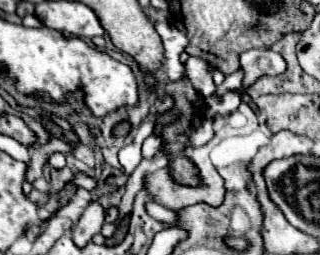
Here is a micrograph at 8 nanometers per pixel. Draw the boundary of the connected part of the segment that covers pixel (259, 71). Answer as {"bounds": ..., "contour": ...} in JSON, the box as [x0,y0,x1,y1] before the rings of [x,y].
{"bounds":[241,49,287,89],"contour":[[[249,49],[241,55],[241,67],[245,69],[241,89],[247,89],[247,85],[251,85],[261,75],[279,75],[287,65],[283,57],[271,49]]]}

